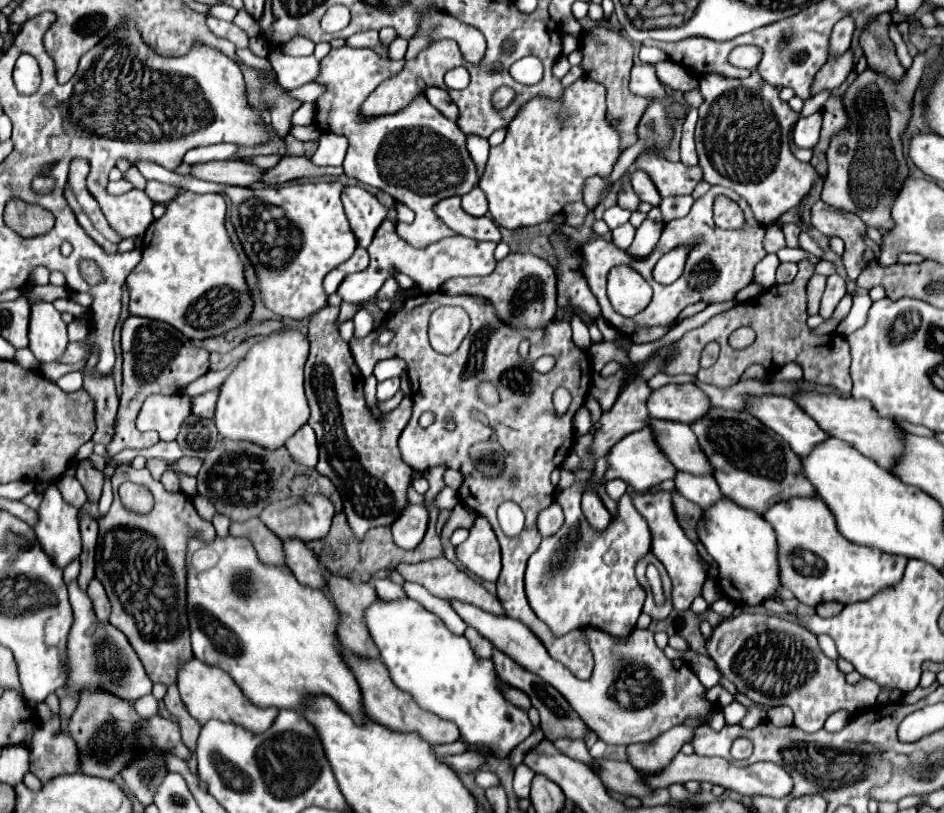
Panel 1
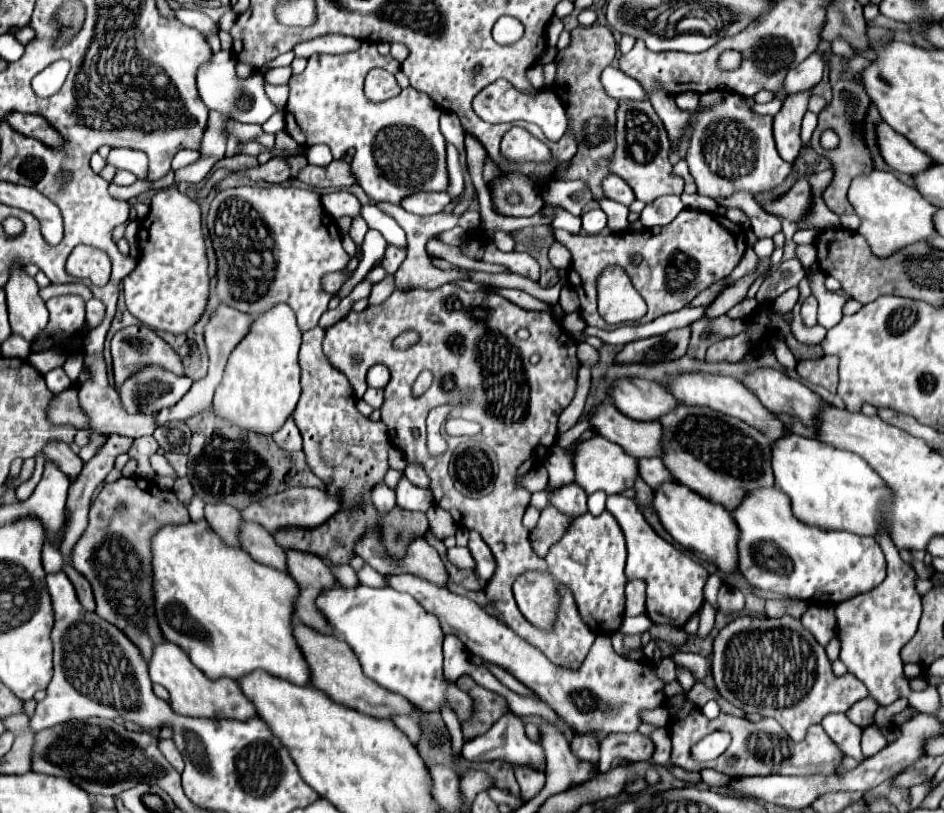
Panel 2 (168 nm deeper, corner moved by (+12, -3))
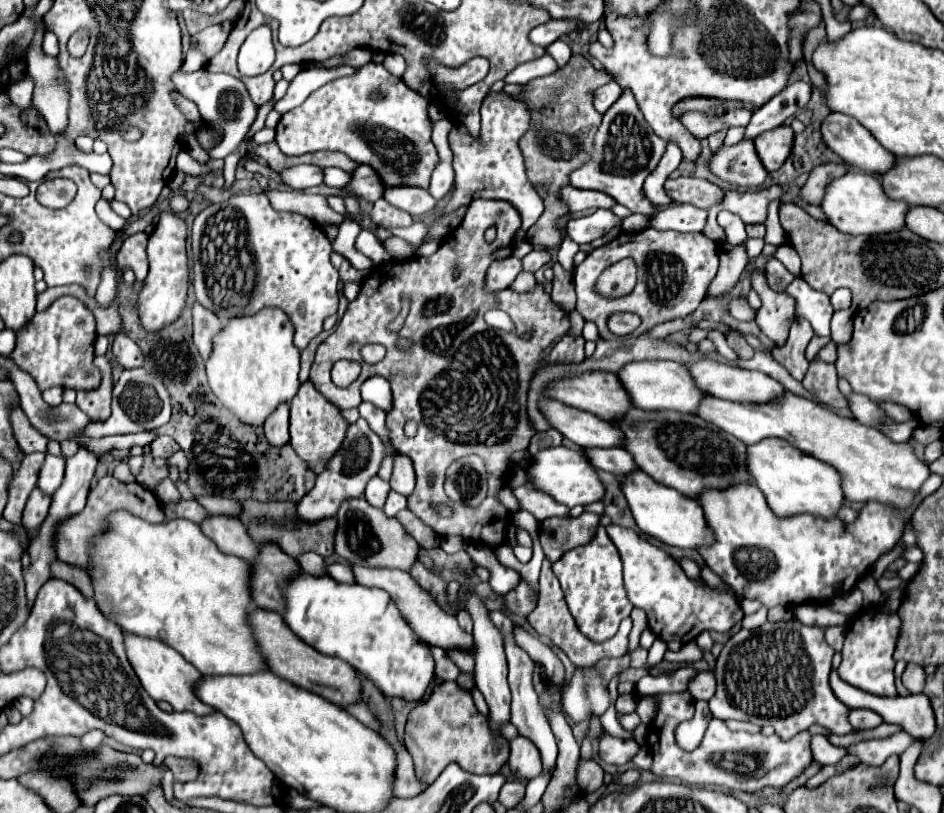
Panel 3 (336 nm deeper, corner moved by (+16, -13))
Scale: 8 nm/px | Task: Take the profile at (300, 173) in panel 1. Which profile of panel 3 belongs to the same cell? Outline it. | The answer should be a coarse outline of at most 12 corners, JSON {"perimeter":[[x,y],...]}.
{"perimeter":[[368,166],[350,174],[344,192],[376,202],[384,194]]}

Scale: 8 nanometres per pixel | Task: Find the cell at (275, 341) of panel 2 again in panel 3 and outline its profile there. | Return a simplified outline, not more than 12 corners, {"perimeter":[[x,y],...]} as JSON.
{"perimeter":[[280,308],[232,318],[206,364],[244,424],[298,388],[300,350]]}

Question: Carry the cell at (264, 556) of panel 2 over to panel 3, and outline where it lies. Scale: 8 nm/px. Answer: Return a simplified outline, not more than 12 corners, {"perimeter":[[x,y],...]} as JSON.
{"perimeter":[[212,516],[202,532],[224,554],[248,562],[258,546],[240,518]]}

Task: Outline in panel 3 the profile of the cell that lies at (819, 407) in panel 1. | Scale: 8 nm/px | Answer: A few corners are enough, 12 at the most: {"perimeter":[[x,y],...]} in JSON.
{"perimeter":[[730,364],[688,366],[708,394],[764,404],[786,390],[774,378]]}

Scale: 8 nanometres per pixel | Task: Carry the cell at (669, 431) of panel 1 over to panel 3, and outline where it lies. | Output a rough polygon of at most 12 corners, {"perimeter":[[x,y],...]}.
{"perimeter":[[556,400],[540,402],[552,428],[580,448],[622,448],[624,432]]}

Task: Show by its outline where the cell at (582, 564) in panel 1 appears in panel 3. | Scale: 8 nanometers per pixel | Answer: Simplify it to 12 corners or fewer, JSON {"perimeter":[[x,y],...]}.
{"perimeter":[[604,526],[552,564],[570,614],[592,642],[634,606]]}

